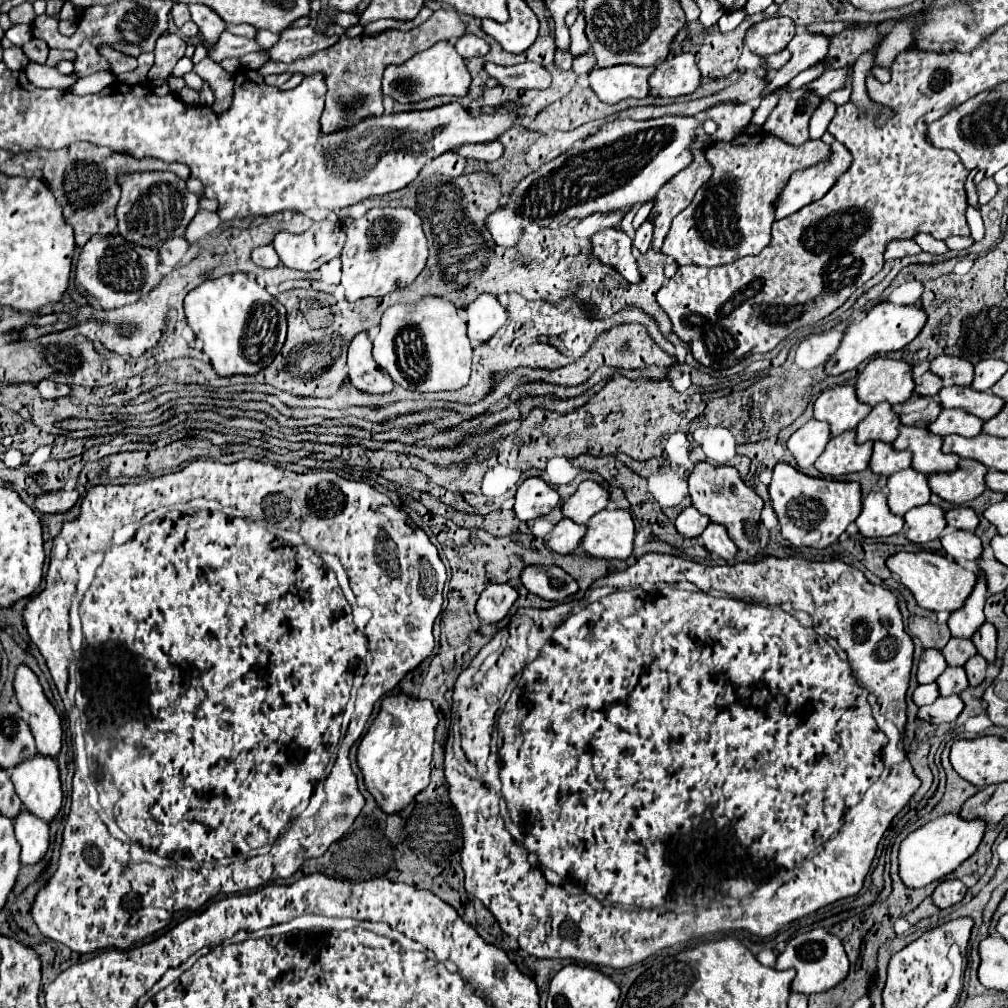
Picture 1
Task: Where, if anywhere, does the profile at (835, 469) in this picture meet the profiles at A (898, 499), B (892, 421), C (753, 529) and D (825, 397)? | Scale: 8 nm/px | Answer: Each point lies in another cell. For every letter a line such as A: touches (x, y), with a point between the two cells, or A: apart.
A: apart
B: touches (861, 443)
C: apart
D: touches (842, 433)

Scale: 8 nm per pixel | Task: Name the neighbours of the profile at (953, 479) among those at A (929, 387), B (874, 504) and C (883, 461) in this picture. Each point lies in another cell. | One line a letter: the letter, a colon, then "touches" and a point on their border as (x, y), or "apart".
A: apart
B: apart
C: apart

